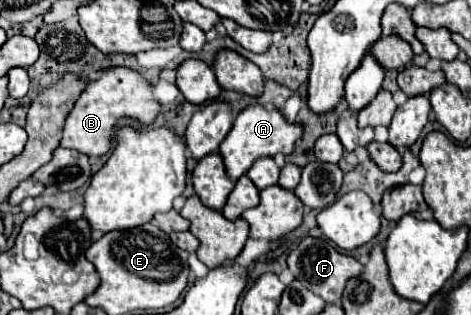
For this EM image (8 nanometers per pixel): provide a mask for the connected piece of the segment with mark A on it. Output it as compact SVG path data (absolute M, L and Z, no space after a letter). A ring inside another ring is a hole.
M248 106L244 108L236 120L224 142L220 144L220 156L224 160L224 168L228 172L230 180L238 180L242 174L246 174L254 160L262 156L276 156L278 152L290 154L294 150L296 140L300 138L300 124L288 124L280 110L276 108L264 108L264 106Z

